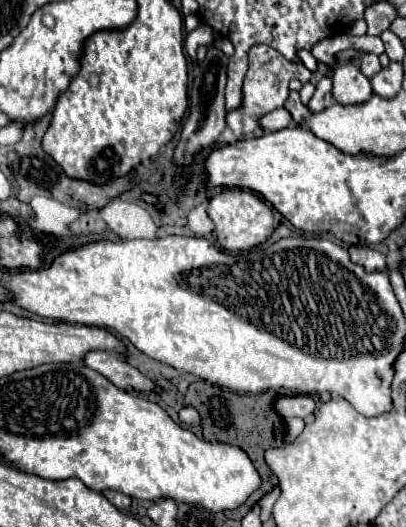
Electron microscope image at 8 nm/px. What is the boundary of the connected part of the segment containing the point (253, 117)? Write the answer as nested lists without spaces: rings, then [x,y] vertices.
[[[253,44],[251,46],[251,50],[249,50],[249,72],[247,72],[245,82],[243,82],[243,104],[241,104],[241,108],[237,108],[237,112],[227,114],[227,126],[235,132],[235,136],[239,140],[259,138],[259,136],[267,134],[267,130],[259,124],[259,120],[267,112],[281,108],[285,104],[285,100],[289,96],[289,80],[293,80],[293,78],[297,78],[301,82],[309,82],[311,72],[299,62],[285,60],[277,50],[273,50],[267,44]]]

